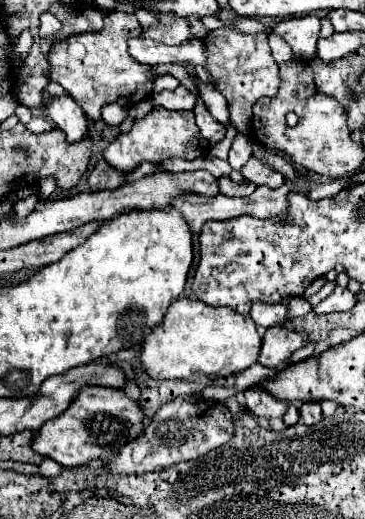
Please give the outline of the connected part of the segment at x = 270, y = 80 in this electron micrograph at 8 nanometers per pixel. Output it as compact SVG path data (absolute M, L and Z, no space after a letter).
M216 29L216 31L208 33L208 37L204 39L204 45L208 49L206 69L210 71L212 79L216 81L216 89L228 101L230 121L238 129L238 133L246 135L250 129L250 119L252 119L252 105L260 97L276 95L276 91L280 87L278 63L274 61L272 53L270 53L268 37L266 37L266 33L242 35L238 31L230 31L230 29Z

